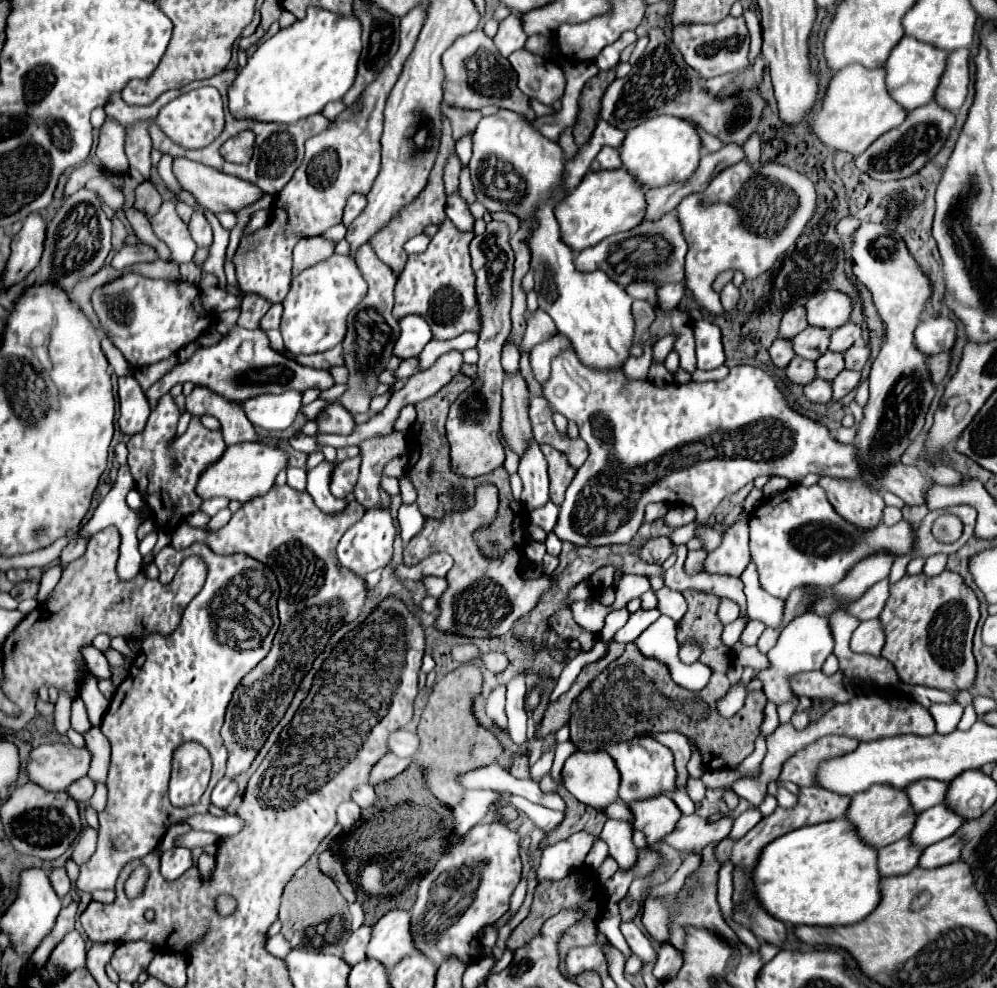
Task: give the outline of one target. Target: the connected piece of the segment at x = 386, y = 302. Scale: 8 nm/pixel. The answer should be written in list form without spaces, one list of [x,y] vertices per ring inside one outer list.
[[[363,246],[357,252],[357,268],[361,270],[361,276],[369,284],[367,296],[361,300],[361,304],[349,314],[347,322],[347,334],[341,342],[343,354],[345,354],[345,368],[349,370],[349,378],[345,382],[347,390],[339,396],[339,404],[349,410],[351,414],[357,412],[369,412],[369,404],[373,400],[373,392],[379,386],[379,374],[387,370],[387,364],[393,356],[393,346],[399,338],[399,324],[393,318],[393,288],[395,288],[395,276],[387,264],[383,264],[377,254],[373,254],[371,246]]]

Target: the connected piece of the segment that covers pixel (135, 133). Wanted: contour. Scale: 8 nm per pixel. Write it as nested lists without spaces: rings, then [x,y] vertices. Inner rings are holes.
[[[137,124],[127,130],[127,140],[125,140],[125,152],[129,156],[131,168],[139,170],[143,178],[149,178],[151,172],[151,138],[147,134],[147,124]]]

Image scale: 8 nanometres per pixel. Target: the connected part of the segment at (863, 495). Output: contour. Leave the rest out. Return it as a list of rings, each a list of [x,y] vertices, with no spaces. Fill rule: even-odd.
[[[819,478],[819,486],[827,492],[829,502],[845,520],[859,528],[873,528],[881,522],[881,510],[885,506],[881,490],[869,490],[861,480]]]

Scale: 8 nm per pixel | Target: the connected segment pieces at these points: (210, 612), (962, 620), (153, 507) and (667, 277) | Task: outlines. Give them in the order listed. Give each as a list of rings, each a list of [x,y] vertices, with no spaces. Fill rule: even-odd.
[[[193,544],[181,552],[167,546],[155,556],[161,572],[159,582],[169,584],[181,562],[189,556],[199,556],[207,564],[203,590],[189,602],[179,626],[171,634],[153,632],[143,640],[141,662],[139,656],[133,660],[127,680],[117,688],[101,722],[103,734],[111,742],[109,800],[107,808],[99,814],[97,850],[79,872],[77,888],[83,892],[115,890],[121,868],[153,852],[171,824],[181,824],[189,816],[209,812],[211,790],[225,776],[227,750],[221,738],[225,710],[241,678],[271,650],[280,626],[277,578],[267,566],[257,568],[259,564],[247,554],[217,556],[203,544]],[[183,742],[201,742],[211,754],[213,772],[199,804],[175,808],[168,797],[169,774],[173,752]]]
[[[945,570],[935,578],[929,578],[925,574],[903,576],[899,582],[891,584],[889,598],[879,616],[885,632],[885,646],[881,650],[881,656],[895,666],[899,678],[907,684],[921,684],[947,692],[965,690],[973,684],[975,678],[975,658],[971,652],[971,644],[979,616],[979,600],[973,590],[965,586],[959,574]]]
[[[165,394],[159,400],[159,406],[151,412],[145,430],[131,436],[131,440],[127,442],[129,468],[135,480],[135,488],[143,496],[157,526],[163,530],[177,528],[179,522],[183,522],[187,516],[199,510],[203,500],[197,498],[195,492],[197,478],[201,478],[205,466],[217,462],[217,458],[221,458],[221,454],[227,448],[221,432],[211,432],[203,428],[199,416],[192,416],[187,432],[183,436],[177,436],[175,428],[179,416],[181,410],[177,408],[173,396]]]
[[[665,214],[665,218],[659,218],[657,222],[643,222],[629,232],[607,236],[599,244],[585,248],[583,252],[579,252],[575,264],[583,272],[603,270],[613,282],[623,288],[637,280],[661,286],[667,282],[683,282],[685,254],[687,244],[683,240],[679,220],[675,214]]]

